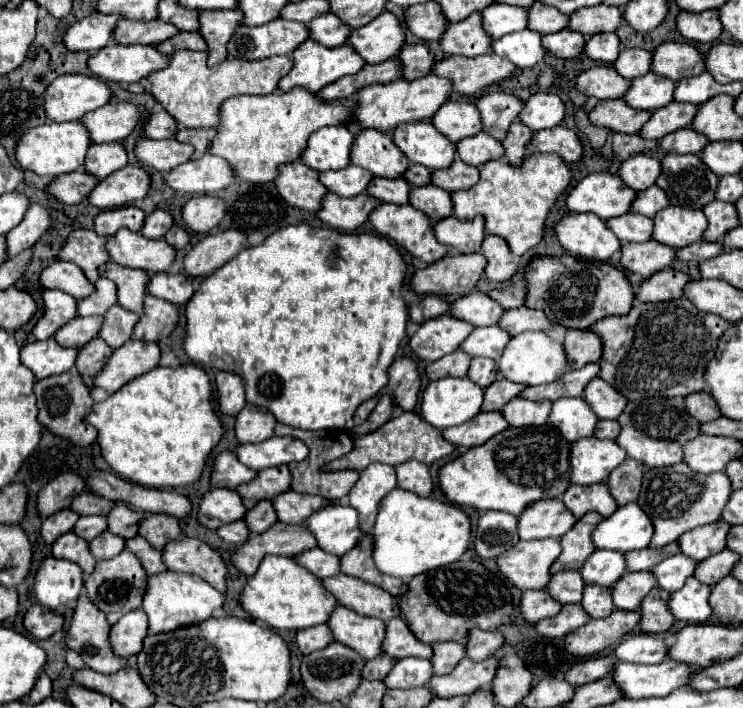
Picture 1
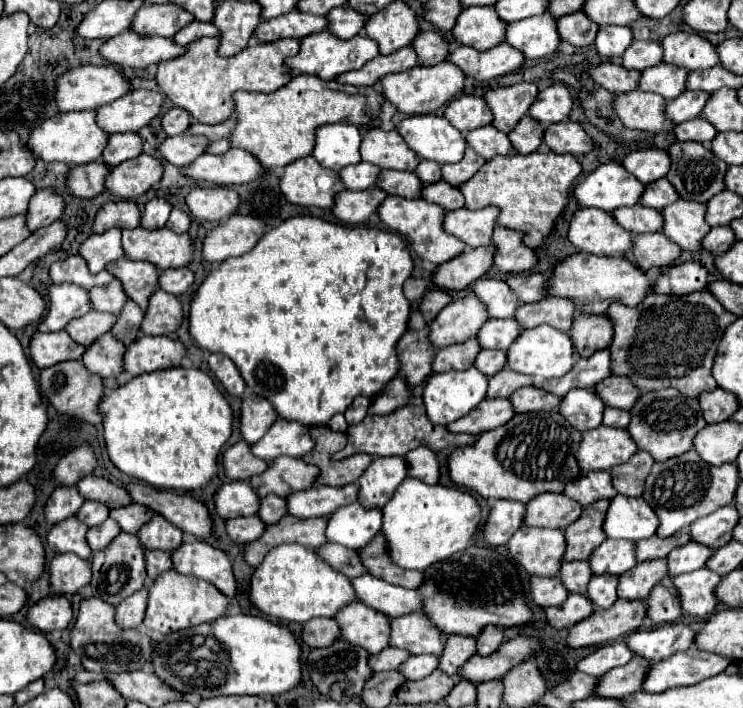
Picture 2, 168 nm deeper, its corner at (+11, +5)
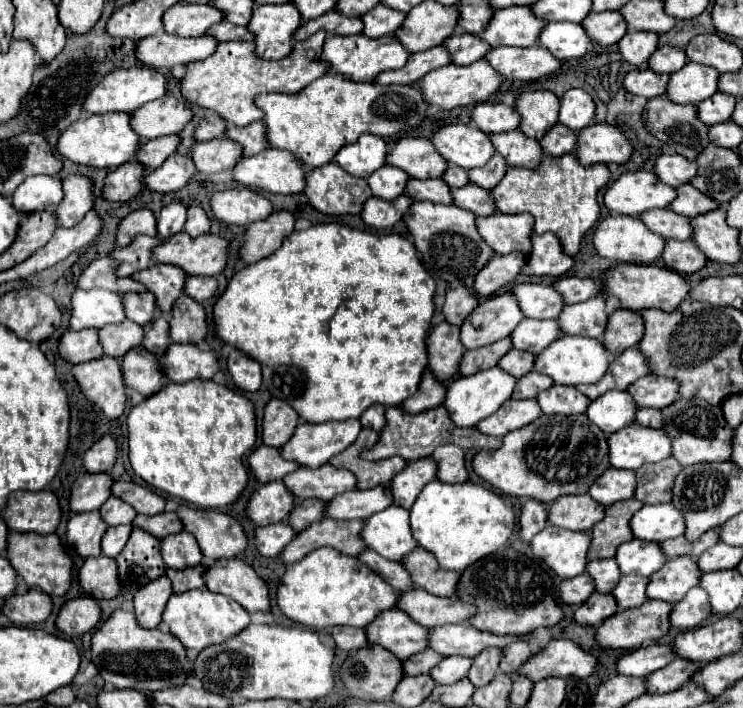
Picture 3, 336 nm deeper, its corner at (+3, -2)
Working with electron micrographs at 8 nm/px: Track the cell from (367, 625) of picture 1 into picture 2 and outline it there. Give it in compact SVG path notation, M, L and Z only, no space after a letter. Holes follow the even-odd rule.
M365 604L345 606L335 620L341 626L341 638L365 648L369 654L377 654L387 646L389 618Z

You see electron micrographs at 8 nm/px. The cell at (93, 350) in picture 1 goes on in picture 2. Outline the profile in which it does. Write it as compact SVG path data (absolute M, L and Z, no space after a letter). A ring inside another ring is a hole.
M103 334L97 338L97 342L93 342L93 346L87 346L81 360L89 372L101 378L115 378L123 372L123 352L125 346L119 340L115 340L111 334Z

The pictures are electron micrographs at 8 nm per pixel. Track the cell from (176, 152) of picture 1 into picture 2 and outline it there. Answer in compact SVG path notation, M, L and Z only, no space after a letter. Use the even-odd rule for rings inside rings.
M185 132L179 136L165 138L165 142L157 146L157 150L163 160L181 168L191 164L197 156L201 156L205 152L205 146L207 140L203 136L191 136L189 132Z

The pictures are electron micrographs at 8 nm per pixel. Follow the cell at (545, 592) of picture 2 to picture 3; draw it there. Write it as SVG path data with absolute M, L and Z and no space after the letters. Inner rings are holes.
M587 573L577 575L573 579L565 579L561 583L561 601L565 605L581 605L585 603L585 599L595 591L593 585L593 577L589 577Z

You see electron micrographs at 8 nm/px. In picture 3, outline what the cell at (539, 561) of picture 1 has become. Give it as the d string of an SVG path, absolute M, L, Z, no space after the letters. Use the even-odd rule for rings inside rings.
M547 525L531 541L533 555L547 563L557 575L569 579L585 571L591 531L569 531Z

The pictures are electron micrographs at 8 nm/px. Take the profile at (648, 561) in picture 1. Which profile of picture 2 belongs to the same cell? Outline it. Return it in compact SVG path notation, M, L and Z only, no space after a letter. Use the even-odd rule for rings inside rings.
M653 536L653 538L641 540L641 542L635 544L637 562L665 558L673 548L675 548L675 538L665 538L665 540L661 540L659 536Z

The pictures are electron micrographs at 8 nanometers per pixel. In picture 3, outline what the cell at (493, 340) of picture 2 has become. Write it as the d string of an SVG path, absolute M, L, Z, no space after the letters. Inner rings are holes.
M527 319L521 321L517 325L517 329L511 333L513 339L513 347L515 349L525 349L529 353L541 353L541 349L549 347L559 335L561 335L561 327L557 319Z

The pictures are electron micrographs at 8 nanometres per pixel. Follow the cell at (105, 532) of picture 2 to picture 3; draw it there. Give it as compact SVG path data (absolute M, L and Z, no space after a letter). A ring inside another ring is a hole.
M131 525L109 527L107 533L103 535L103 541L101 541L103 555L107 555L107 557L117 557L117 555L123 551L129 535L131 535Z

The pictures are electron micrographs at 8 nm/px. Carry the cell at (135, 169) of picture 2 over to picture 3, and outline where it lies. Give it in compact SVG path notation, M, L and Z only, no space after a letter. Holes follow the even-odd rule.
M173 153L173 157L169 157L161 167L153 169L145 177L145 187L149 191L159 191L159 193L177 191L191 181L193 173L195 173L195 165L191 155Z

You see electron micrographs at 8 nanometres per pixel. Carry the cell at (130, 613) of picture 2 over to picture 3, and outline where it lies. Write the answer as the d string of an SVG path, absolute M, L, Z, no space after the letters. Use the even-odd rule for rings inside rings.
M165 575L157 577L151 583L147 583L145 587L141 587L133 599L139 625L145 629L157 627L161 623L161 613L165 611L165 605L171 595L173 595L173 587L171 587L169 577L165 577Z

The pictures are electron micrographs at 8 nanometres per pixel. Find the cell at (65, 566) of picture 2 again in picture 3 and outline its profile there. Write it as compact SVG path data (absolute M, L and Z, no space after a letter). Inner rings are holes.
M87 557L79 569L79 583L87 595L95 599L113 599L121 593L121 581L117 581L117 563L111 557Z

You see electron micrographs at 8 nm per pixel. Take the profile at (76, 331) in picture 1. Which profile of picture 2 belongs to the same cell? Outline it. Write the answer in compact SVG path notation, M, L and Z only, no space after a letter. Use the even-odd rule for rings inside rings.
M91 310L89 314L75 318L73 322L69 322L69 326L65 326L65 332L83 346L93 344L99 336L103 336L105 332L109 332L109 328L115 324L117 316L115 314L103 314L103 312L95 312Z

